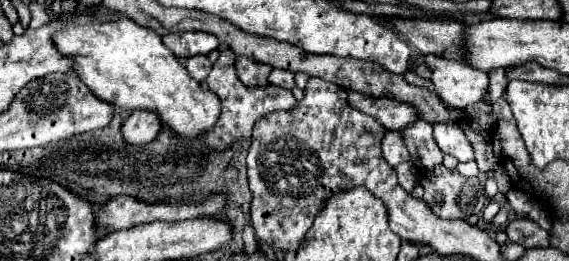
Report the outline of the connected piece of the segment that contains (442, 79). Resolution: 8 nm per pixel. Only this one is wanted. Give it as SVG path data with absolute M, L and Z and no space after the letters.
M428 54L424 64L432 72L434 92L442 102L454 108L466 108L476 104L488 88L488 74L462 62L442 60L440 56Z

